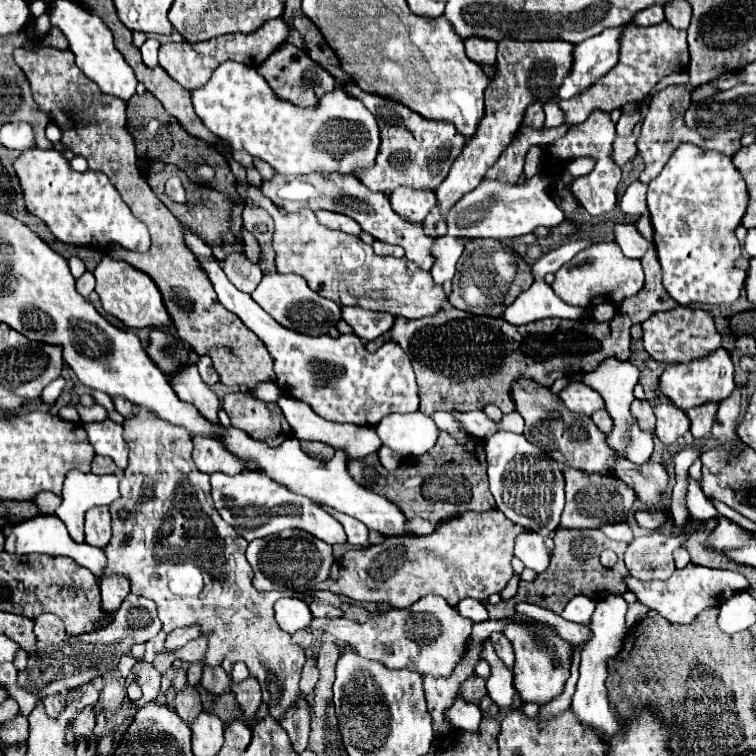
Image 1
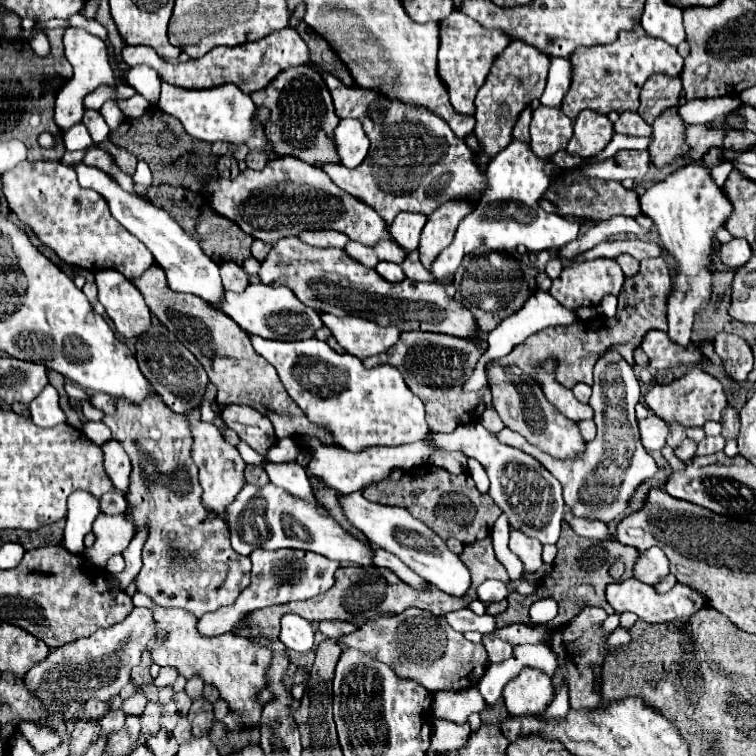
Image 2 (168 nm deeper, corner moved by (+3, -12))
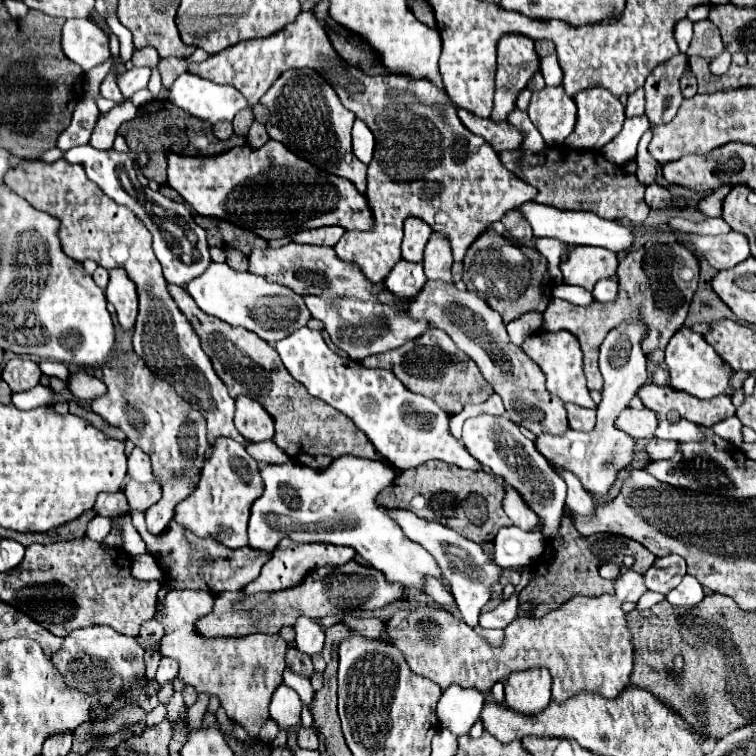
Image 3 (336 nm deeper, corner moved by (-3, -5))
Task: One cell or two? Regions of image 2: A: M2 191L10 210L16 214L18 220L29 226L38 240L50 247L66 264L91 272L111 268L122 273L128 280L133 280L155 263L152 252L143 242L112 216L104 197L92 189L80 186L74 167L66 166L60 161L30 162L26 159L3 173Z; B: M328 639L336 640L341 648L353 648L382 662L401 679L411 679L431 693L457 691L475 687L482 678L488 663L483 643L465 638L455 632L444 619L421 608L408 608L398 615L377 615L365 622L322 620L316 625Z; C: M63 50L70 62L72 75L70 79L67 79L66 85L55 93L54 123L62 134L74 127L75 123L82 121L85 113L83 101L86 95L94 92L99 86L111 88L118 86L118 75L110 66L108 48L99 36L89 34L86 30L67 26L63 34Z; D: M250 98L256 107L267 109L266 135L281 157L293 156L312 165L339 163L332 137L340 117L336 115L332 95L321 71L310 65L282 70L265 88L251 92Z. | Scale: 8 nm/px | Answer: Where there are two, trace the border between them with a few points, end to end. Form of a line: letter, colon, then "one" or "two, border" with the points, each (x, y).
A: one
B: two, border (359, 624), (353, 631), (340, 635), (335, 639)
C: one
D: one

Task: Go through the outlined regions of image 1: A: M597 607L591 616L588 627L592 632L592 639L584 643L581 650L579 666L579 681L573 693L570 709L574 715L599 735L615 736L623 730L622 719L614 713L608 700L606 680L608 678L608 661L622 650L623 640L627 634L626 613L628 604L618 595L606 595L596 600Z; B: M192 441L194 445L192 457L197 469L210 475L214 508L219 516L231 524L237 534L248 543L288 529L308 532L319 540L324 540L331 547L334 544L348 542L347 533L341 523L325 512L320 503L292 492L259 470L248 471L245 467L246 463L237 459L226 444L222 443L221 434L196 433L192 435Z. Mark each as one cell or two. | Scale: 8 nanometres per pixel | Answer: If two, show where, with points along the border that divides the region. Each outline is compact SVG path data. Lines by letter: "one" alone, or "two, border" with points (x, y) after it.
A: one
B: two, border (245, 469), (243, 468), (235, 475), (227, 475), (219, 471), (213, 472), (210, 475)

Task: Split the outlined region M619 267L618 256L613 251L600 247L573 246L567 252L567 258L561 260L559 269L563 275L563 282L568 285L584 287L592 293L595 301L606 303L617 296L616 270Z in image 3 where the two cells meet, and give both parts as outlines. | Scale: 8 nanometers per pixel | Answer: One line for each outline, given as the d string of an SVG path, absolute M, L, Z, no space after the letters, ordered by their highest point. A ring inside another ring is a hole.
M573 246L571 250L567 252L567 258L561 260L559 264L559 269L563 275L563 282L565 282L565 284L584 287L584 289L590 292L592 292L594 284L600 279L615 278L618 267L619 259L613 251L591 246Z
M605 278L594 284L591 293L595 301L606 303L617 296L618 289L616 278Z

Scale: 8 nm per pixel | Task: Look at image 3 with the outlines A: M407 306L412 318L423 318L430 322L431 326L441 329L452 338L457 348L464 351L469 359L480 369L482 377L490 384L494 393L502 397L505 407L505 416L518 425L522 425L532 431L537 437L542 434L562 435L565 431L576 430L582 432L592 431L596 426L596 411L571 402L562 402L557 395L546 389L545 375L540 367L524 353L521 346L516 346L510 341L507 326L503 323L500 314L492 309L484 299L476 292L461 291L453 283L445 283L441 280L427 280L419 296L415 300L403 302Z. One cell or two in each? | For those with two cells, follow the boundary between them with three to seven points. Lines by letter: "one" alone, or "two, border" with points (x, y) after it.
A: two, border (564, 402), (563, 406), (569, 429)

